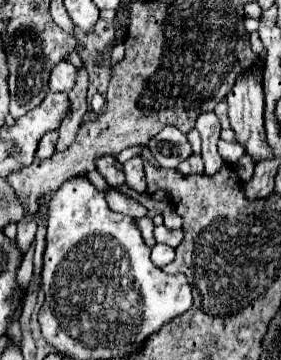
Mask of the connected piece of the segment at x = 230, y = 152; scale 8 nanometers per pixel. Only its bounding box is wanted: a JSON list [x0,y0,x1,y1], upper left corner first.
[217,140,245,164]

